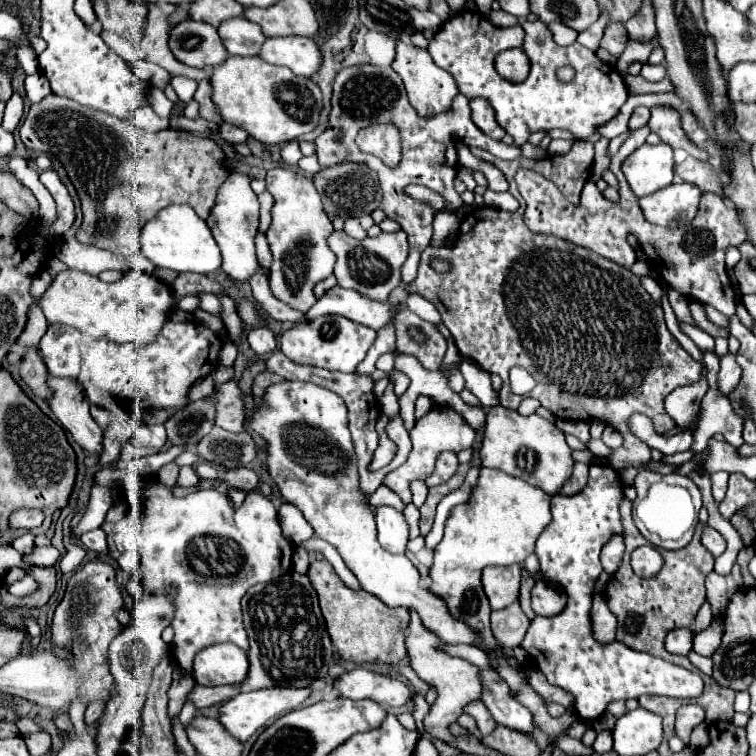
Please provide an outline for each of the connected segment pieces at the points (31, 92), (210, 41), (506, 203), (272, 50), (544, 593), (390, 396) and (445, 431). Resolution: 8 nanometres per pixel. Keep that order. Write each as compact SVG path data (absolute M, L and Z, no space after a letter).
M43 73L25 77L25 99L38 103L51 93L50 83Z
M193 19L171 29L169 47L181 63L191 67L215 67L229 57L217 29Z
M487 189L485 195L483 195L483 199L485 199L485 205L487 205L487 207L497 207L497 209L510 212L516 211L520 206L517 199L508 191L495 192L491 191L491 189Z
M269 37L261 47L261 59L271 65L285 65L301 77L315 75L323 63L323 55L311 37Z
M539 581L531 589L531 607L537 615L553 617L563 611L563 607L567 603L565 595L567 593L563 591L563 587L547 583L547 581Z
M389 379L389 385L387 385L387 389L385 389L383 397L381 397L381 407L387 413L387 417L393 417L393 415L399 413L399 399L393 393L393 381L391 379Z
M437 405L433 407L427 415L423 415L421 419L417 419L415 427L409 431L409 437L411 437L411 443L413 443L413 449L407 457L407 461L397 467L395 471L391 471L387 477L385 477L385 485L389 489L393 489L405 503L411 501L411 489L409 489L409 483L415 481L415 479L425 479L433 473L435 469L435 461L437 461L437 455L443 453L443 451L461 451L461 449L469 449L473 447L473 441L475 441L475 431L471 429L471 425L457 413L453 411L451 407L447 405Z

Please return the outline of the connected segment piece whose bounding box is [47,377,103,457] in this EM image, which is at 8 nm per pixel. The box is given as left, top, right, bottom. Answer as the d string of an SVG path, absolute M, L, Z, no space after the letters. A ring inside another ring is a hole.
M55 379L47 381L53 397L49 401L51 411L61 421L65 429L71 431L73 439L91 455L99 455L103 443L103 431L89 415L89 401L83 395L83 387L75 379Z

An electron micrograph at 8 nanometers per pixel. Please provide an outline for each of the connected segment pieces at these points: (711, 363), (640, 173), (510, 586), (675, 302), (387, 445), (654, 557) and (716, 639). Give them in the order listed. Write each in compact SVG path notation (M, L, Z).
M705 353L703 361L707 365L707 379L709 379L709 391L701 401L703 413L699 419L699 427L694 434L694 442L691 450L697 454L702 452L708 445L709 439L715 433L723 433L725 441L741 447L745 441L741 437L743 431L743 423L741 417L733 411L731 401L727 397L723 397L717 389L717 371L719 371L719 357L715 353Z
M665 143L641 145L625 163L623 173L637 197L651 195L673 183L673 149Z
M523 565L483 569L483 589L493 609L503 609L519 597Z
M672 288L667 289L667 296L669 297L669 302L676 314L676 317L683 323L696 326L690 313L689 301L687 298L683 297Z
M381 437L381 441L379 441L379 447L377 447L377 451L375 451L375 457L373 457L373 461L371 461L371 469L381 469L381 467L385 467L391 459L393 459L393 455L395 455L395 445L393 445L393 441L389 439L389 437Z
M639 547L633 551L633 559L631 559L633 571L639 577L651 577L659 571L659 567L663 565L663 557L653 549L653 547Z
M713 619L711 625L703 631L699 631L695 635L695 645L693 651L703 655L703 657L711 657L715 653L715 649L719 649L721 645L721 638L723 635L723 622Z

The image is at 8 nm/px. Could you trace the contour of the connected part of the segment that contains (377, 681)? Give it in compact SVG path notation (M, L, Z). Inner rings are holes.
M363 667L339 677L335 681L335 689L339 697L353 701L373 699L383 707L403 707L413 699L413 691L403 679L391 677L387 673L367 671Z

